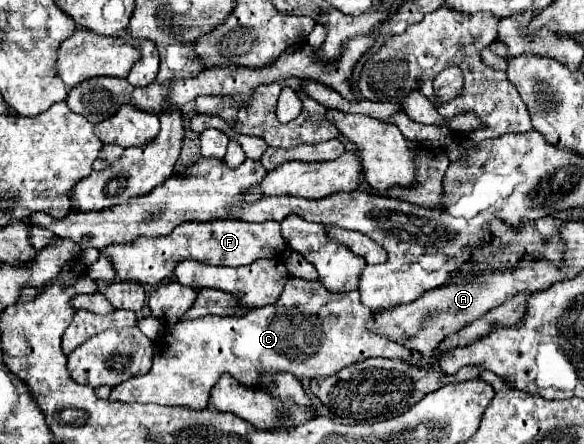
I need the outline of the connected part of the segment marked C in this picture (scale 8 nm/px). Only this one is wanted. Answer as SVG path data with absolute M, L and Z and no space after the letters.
M290 277L284 285L282 295L276 303L264 305L260 309L250 309L244 317L216 317L206 315L202 319L180 321L170 331L164 333L162 341L156 347L152 369L146 375L136 375L126 383L120 383L112 389L110 401L122 403L158 403L158 405L180 405L190 409L204 409L208 405L210 389L220 379L220 375L228 373L236 377L244 387L256 387L258 375L264 373L292 373L298 379L312 379L334 375L346 365L370 359L370 357L386 357L386 359L402 359L402 361L418 361L416 353L394 343L390 339L382 339L370 333L364 325L372 319L372 309L360 303L358 291L348 293L330 293L320 281L306 281L298 277Z

